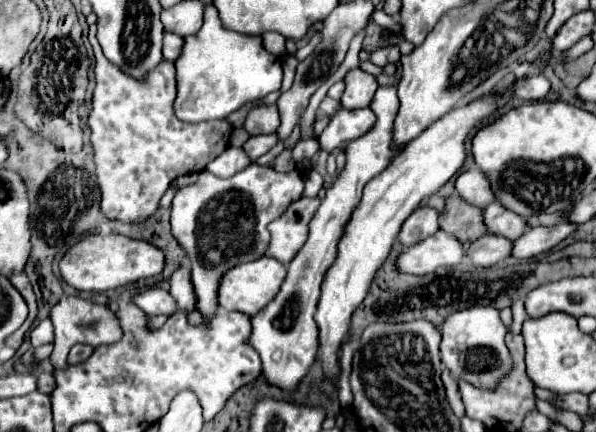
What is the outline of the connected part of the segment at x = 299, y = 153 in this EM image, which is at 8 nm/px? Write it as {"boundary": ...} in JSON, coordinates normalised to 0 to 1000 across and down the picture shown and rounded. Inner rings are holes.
{"boundary":[[[530,322],[530,350],[520,350],[525,347],[525,331],[520,333],[520,329],[525,329],[522,324],[503,324],[497,338],[490,345],[490,363],[493,373],[502,373],[513,366],[523,366],[525,359],[537,347],[537,333],[534,324]]]}

